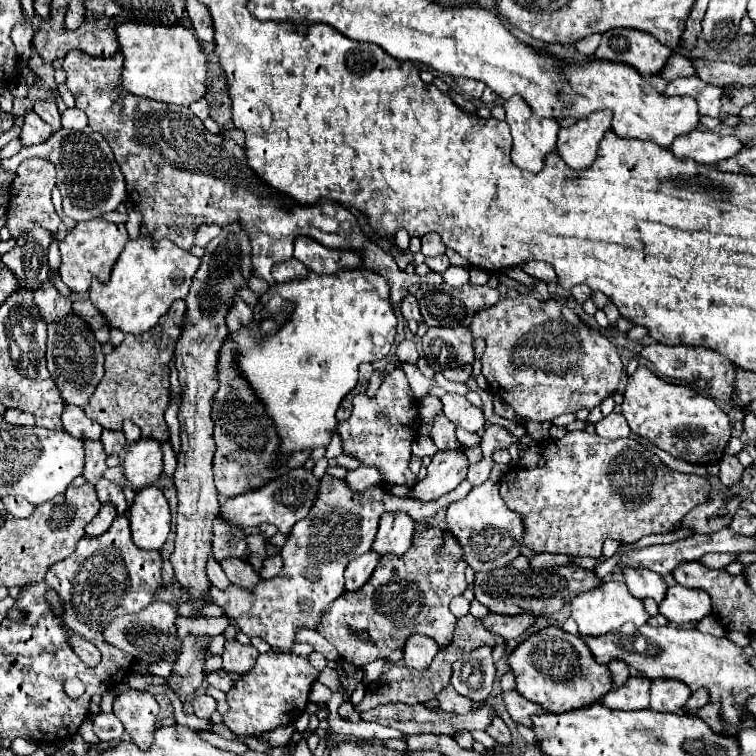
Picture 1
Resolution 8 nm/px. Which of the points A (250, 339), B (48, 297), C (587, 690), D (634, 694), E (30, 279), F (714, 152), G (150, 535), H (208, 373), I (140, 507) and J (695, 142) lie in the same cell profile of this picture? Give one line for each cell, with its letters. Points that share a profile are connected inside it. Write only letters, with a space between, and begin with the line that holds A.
A
B
C
D
E
F J
G I
H

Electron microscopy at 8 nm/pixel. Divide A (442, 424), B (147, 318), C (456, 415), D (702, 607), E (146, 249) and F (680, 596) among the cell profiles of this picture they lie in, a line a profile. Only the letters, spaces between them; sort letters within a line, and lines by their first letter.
A
B E
C
D F

